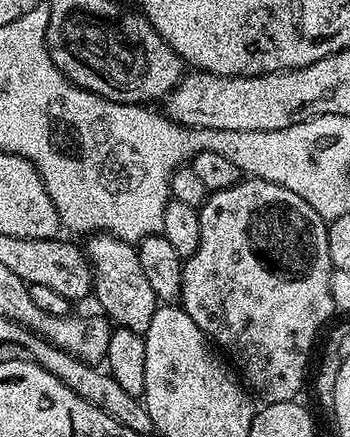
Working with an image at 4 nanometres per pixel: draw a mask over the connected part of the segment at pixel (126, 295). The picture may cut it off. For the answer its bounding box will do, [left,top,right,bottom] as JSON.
[86,233,158,332]

